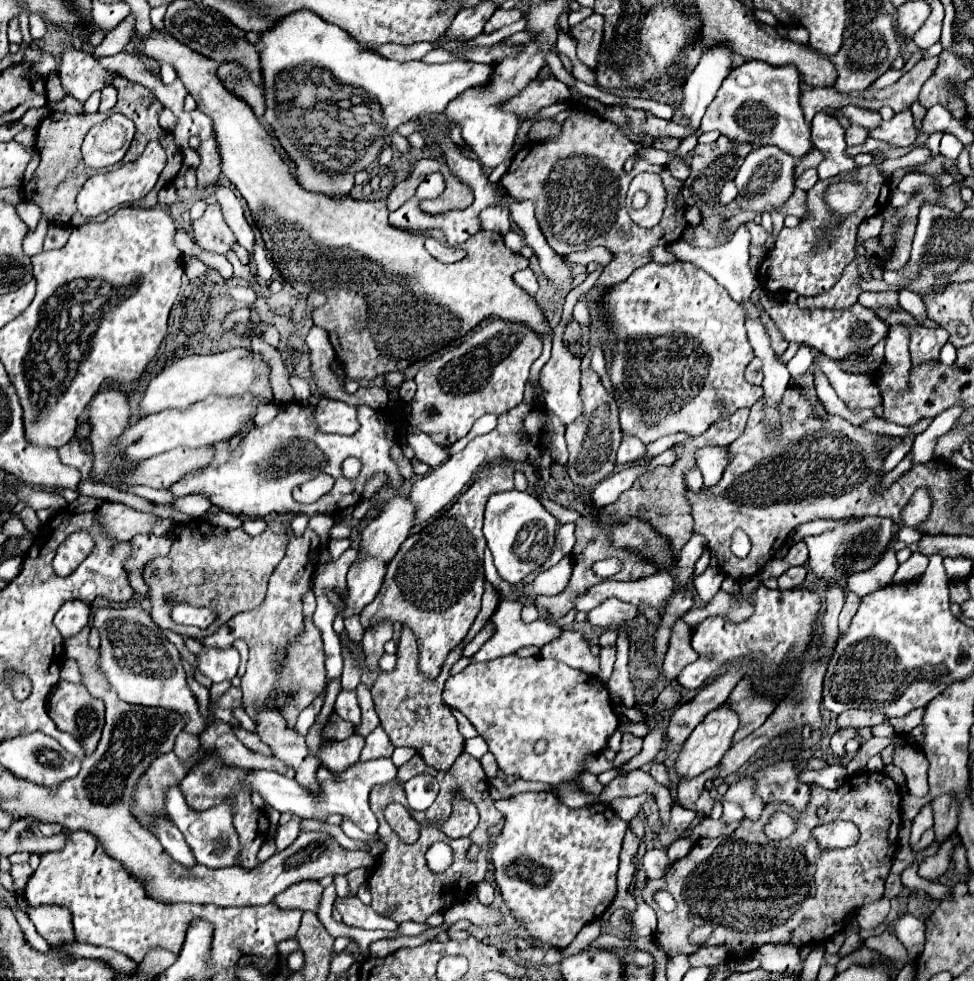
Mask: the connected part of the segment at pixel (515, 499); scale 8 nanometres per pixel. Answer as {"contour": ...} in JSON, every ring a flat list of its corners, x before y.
{"contour":[[518,490,492,494,484,512,484,538,500,578,510,584,518,584,524,576,538,570,554,550,556,524,558,520,542,506,536,496]]}

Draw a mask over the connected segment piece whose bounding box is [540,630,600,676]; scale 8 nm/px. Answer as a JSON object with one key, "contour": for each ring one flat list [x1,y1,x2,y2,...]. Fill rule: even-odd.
{"contour":[[564,630,558,640,546,644,540,650,540,656,542,658,554,658,554,660,564,662,570,668,582,670,586,674,600,676,600,662,596,656,590,654,588,642,578,632]]}

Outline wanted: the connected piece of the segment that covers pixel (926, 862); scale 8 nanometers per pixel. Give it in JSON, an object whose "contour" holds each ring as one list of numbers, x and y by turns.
{"contour":[[958,834,946,838,946,840,940,844,940,848,938,848,938,852,936,852,934,856,928,856,928,858,924,858,924,860,920,862,918,876,926,878,926,880,938,880,938,878,948,870,950,860,952,860,952,852,954,852,956,844,958,844]]}

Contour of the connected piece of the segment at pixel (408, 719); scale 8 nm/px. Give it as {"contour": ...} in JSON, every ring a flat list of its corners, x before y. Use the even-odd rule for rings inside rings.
{"contour":[[484,582,484,596,482,596,482,610,476,616,470,632,464,640,448,654,446,662,442,666,442,672,436,680,426,680,422,672,418,670,418,648,416,648,416,638,408,626,402,626,400,642,396,646,396,666,392,672,380,672,374,686,372,686,372,698,374,698,374,710,380,718,380,724,388,738,392,740,394,746,410,746,414,748,422,760,442,772,448,772,460,752,464,752,464,738,458,732,456,718,452,716,452,710,444,706,442,702,442,692,450,668,461,658,464,647,472,641,472,638,482,630,482,626,488,622,492,612,496,610,496,604,500,604,500,594,498,590,490,584],[380,684,380,686,378,686],[444,748,444,750,442,750]]}

